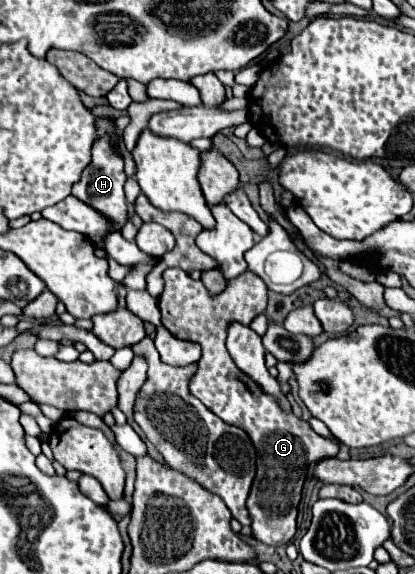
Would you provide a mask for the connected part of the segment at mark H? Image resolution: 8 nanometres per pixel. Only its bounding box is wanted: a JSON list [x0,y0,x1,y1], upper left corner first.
[72,117,126,229]

